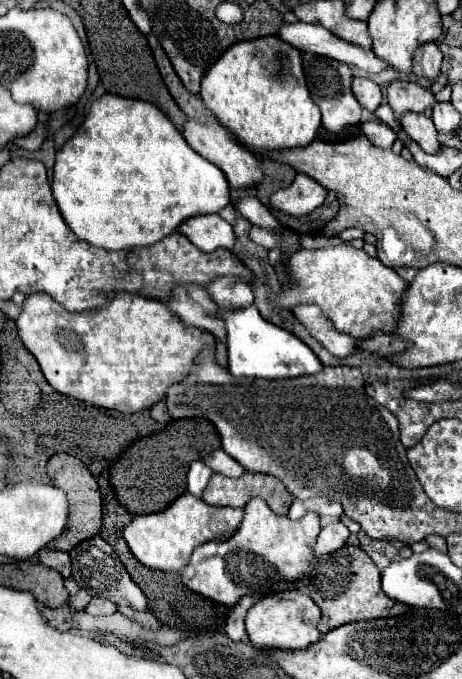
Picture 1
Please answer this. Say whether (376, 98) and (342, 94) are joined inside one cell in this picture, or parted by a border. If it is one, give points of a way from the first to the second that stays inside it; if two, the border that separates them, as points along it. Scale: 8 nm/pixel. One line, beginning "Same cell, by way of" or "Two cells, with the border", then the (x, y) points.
Two cells, with the border (355, 74), (351, 86), (352, 93), (363, 108)

